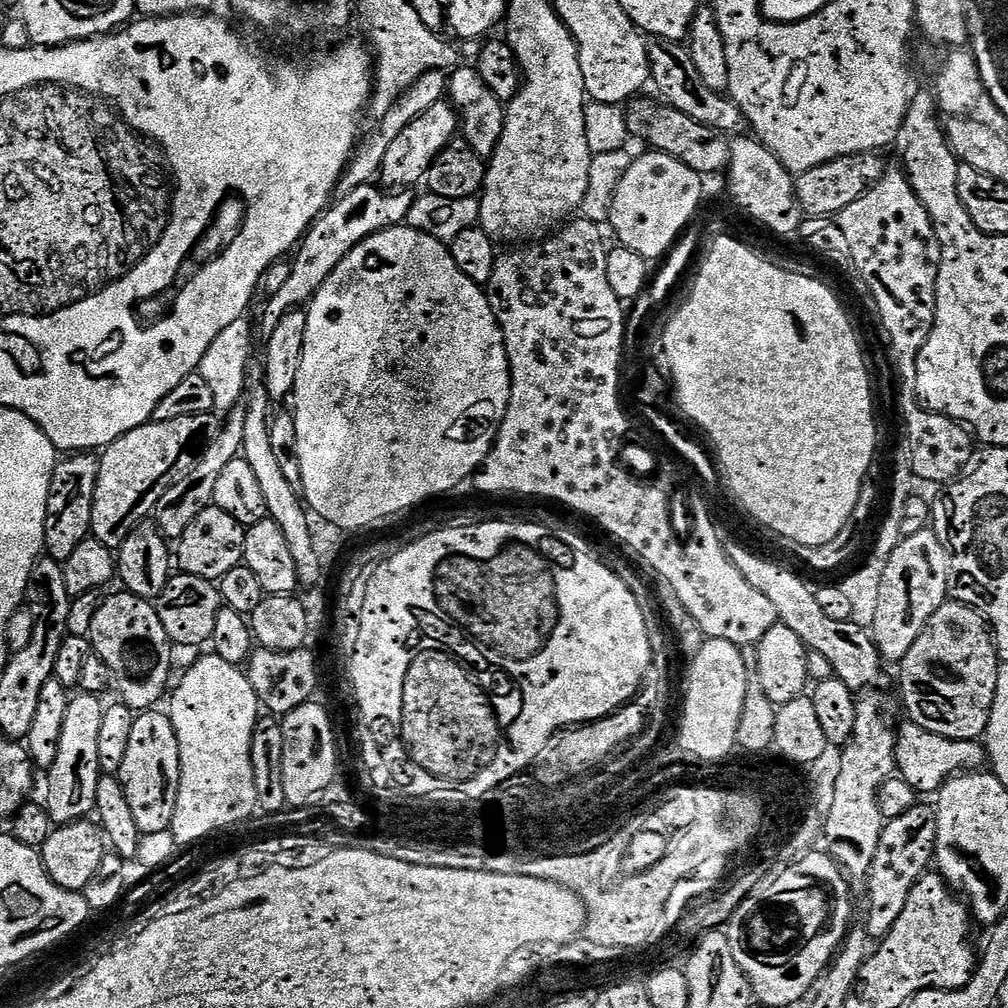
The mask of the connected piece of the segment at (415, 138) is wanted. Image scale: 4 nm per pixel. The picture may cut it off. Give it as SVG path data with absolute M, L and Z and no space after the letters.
M441 102L430 106L426 114L418 114L398 138L394 138L394 143L390 145L390 150L386 150L384 166L380 170L379 183L385 189L408 190L427 177L433 162L442 154L442 150L457 139L460 127L460 117L457 109L451 103Z

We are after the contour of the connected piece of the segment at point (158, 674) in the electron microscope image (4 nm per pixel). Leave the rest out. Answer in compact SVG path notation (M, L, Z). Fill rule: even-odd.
M127 590L119 591L101 599L87 637L92 641L93 653L112 671L115 691L120 691L119 699L139 714L155 709L164 691L165 696L169 691L174 645L166 634L166 626L162 626L162 618L158 618L153 601L143 600Z

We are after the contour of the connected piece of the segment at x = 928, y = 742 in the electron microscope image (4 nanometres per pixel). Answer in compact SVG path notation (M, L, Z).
M911 722L905 723L899 729L896 738L896 772L899 779L905 780L918 794L939 793L952 777L983 769L985 764L986 748L980 740L942 738L942 734L922 730Z

